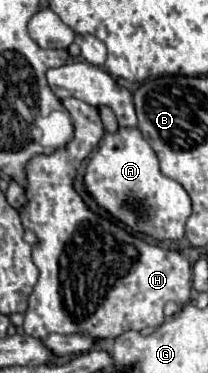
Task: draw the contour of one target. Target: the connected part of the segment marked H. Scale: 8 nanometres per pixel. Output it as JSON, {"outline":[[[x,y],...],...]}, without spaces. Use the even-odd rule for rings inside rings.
{"outline":[[[75,97],[63,99],[63,107],[73,119],[73,139],[49,155],[35,155],[25,165],[25,205],[19,209],[23,227],[37,235],[37,245],[33,247],[33,263],[39,267],[39,283],[29,297],[29,309],[25,313],[23,329],[27,335],[45,339],[51,333],[71,335],[87,333],[93,339],[115,339],[125,331],[141,331],[145,327],[157,327],[165,321],[163,307],[167,301],[185,305],[191,293],[191,265],[179,253],[163,249],[159,245],[149,245],[143,239],[127,233],[123,227],[111,223],[109,219],[93,213],[81,195],[75,191],[73,183],[77,179],[77,169],[81,161],[99,145],[105,129],[97,107],[77,101]]]}

